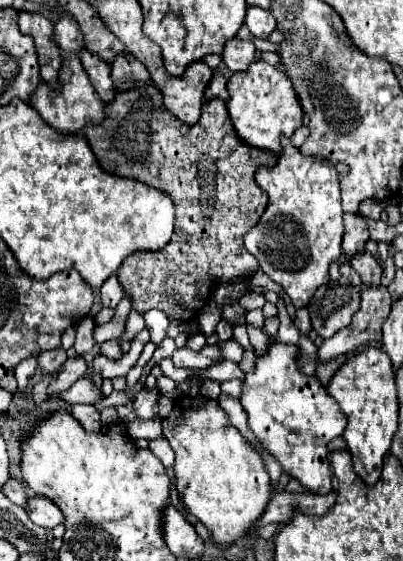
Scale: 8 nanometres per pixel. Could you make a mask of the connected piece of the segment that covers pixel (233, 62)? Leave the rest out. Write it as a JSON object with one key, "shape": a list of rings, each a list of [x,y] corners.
{"shape":[[[230,39],[222,53],[223,62],[232,72],[246,71],[254,59],[256,47],[248,39]]]}

